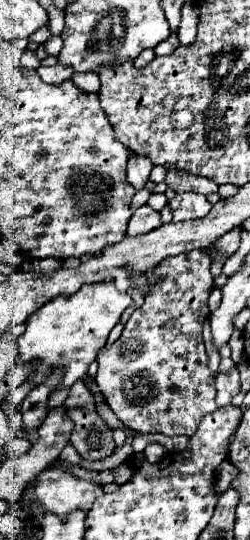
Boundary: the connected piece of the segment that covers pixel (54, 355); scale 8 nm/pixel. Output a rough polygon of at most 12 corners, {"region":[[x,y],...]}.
{"region":[[82,285],[28,317],[18,361],[34,383],[88,373],[132,297]]}

